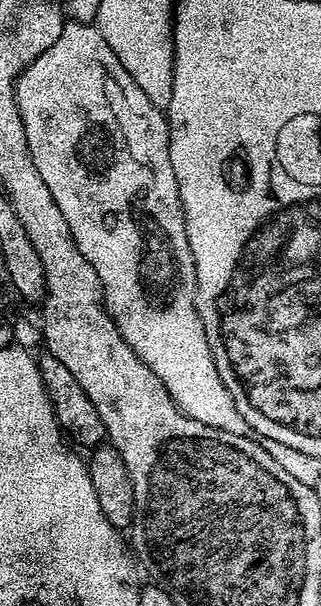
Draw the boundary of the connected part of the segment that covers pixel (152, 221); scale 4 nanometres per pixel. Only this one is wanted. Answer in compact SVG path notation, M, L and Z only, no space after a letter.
M75 21L65 22L62 29L62 37L58 37L58 41L54 41L54 45L50 45L50 49L46 49L46 53L42 53L34 62L29 65L26 72L26 83L28 79L28 103L26 99L26 122L28 124L28 140L30 141L30 153L34 157L34 165L38 165L38 173L42 173L42 181L46 181L46 185L50 189L50 193L54 193L54 201L58 201L58 209L62 209L62 217L66 217L66 225L70 225L70 233L74 237L74 241L78 245L78 249L82 253L82 257L86 257L86 261L90 261L90 265L94 265L94 273L98 273L100 278L100 286L104 288L104 305L108 309L108 314L112 320L116 322L116 327L122 333L122 337L126 341L126 345L130 345L130 349L134 349L134 353L138 353L138 357L144 364L151 369L162 381L162 385L166 385L166 389L170 393L170 397L176 402L176 406L181 411L185 411L187 415L194 421L202 421L202 425L210 425L214 429L222 429L226 433L234 433L235 435L252 435L252 426L246 421L246 417L242 417L242 413L238 413L238 405L234 405L234 401L228 398L228 390L226 385L222 385L222 377L218 377L218 369L214 365L214 357L210 353L210 345L206 341L206 329L202 325L202 317L196 308L196 262L190 253L190 245L186 237L186 225L184 224L184 206L180 203L180 186L174 177L174 165L170 161L170 141L168 140L168 120L165 112L161 108L156 107L150 101L150 97L146 97L146 93L142 93L142 89L138 89L138 85L134 85L134 77L130 77L130 73L126 73L126 69L122 69L122 61L118 61L118 57L114 53L114 49L110 49L110 45L106 45L106 37L102 37L100 28L92 23L78 23Z

